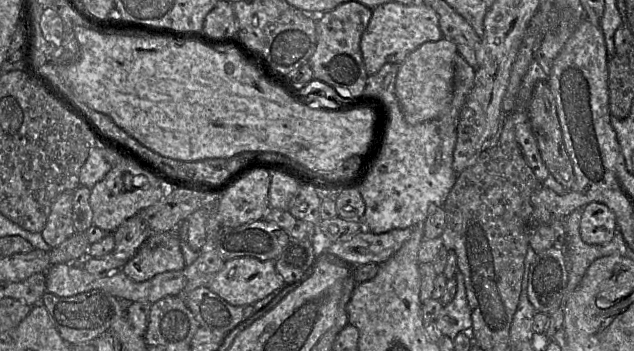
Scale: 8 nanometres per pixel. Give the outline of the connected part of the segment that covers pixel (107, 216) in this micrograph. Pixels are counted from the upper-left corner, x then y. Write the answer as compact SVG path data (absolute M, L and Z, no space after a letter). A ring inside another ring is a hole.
M112 167L106 176L91 189L89 203L93 212L93 225L105 232L113 233L127 219L136 216L141 210L154 205L166 194L167 188L161 186L148 188L126 188L124 173Z

